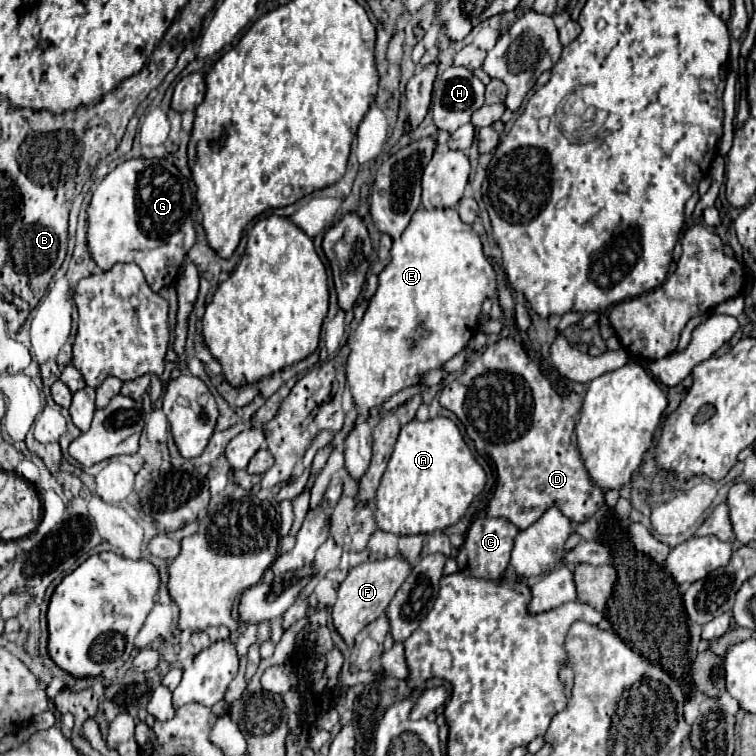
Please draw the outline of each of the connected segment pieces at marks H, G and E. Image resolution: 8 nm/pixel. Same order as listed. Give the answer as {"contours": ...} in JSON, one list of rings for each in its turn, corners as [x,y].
{"contours":[[[[465,67],[443,71],[433,89],[433,121],[443,131],[455,131],[471,121],[473,111],[485,103],[485,85]]],[[[129,159],[125,163],[119,163],[99,183],[87,209],[87,245],[93,253],[95,263],[101,269],[111,269],[115,263],[137,263],[153,291],[171,285],[187,251],[195,243],[195,229],[189,215],[191,201],[193,197],[187,179],[167,159]]],[[[419,207],[405,233],[399,241],[393,243],[391,263],[379,273],[379,287],[369,301],[365,317],[357,325],[355,333],[349,335],[349,359],[347,359],[347,385],[355,403],[355,427],[347,435],[343,445],[345,469],[361,479],[371,461],[371,423],[369,411],[377,405],[383,405],[395,393],[405,387],[421,383],[421,377],[433,369],[443,369],[449,359],[463,351],[469,339],[475,335],[479,323],[481,305],[485,299],[491,299],[497,291],[495,271],[489,259],[483,253],[483,245],[475,229],[461,221],[455,209],[425,209]]]]}

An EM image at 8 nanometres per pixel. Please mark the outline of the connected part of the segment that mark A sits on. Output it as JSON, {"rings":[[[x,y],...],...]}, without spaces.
{"rings":[[[447,417],[409,421],[377,489],[377,527],[395,535],[433,533],[455,525],[485,487],[485,471],[471,455],[459,427]]]}

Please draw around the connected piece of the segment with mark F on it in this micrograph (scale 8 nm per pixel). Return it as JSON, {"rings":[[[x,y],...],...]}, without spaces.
{"rings":[[[401,557],[361,563],[349,571],[347,579],[339,585],[337,603],[333,605],[333,613],[331,613],[333,625],[335,625],[337,633],[343,637],[343,641],[347,643],[347,647],[355,645],[355,637],[363,627],[367,627],[381,613],[385,613],[395,591],[403,585],[407,575],[409,575],[409,565]]]}

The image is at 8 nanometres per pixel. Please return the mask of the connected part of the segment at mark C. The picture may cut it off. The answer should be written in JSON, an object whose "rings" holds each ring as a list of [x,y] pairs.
{"rings":[[[481,513],[471,523],[471,527],[465,535],[465,543],[459,549],[459,555],[455,559],[461,573],[473,575],[473,577],[483,577],[483,579],[499,579],[509,565],[515,535],[517,535],[517,527],[511,521],[507,521],[503,517],[487,517],[485,513]]]}

